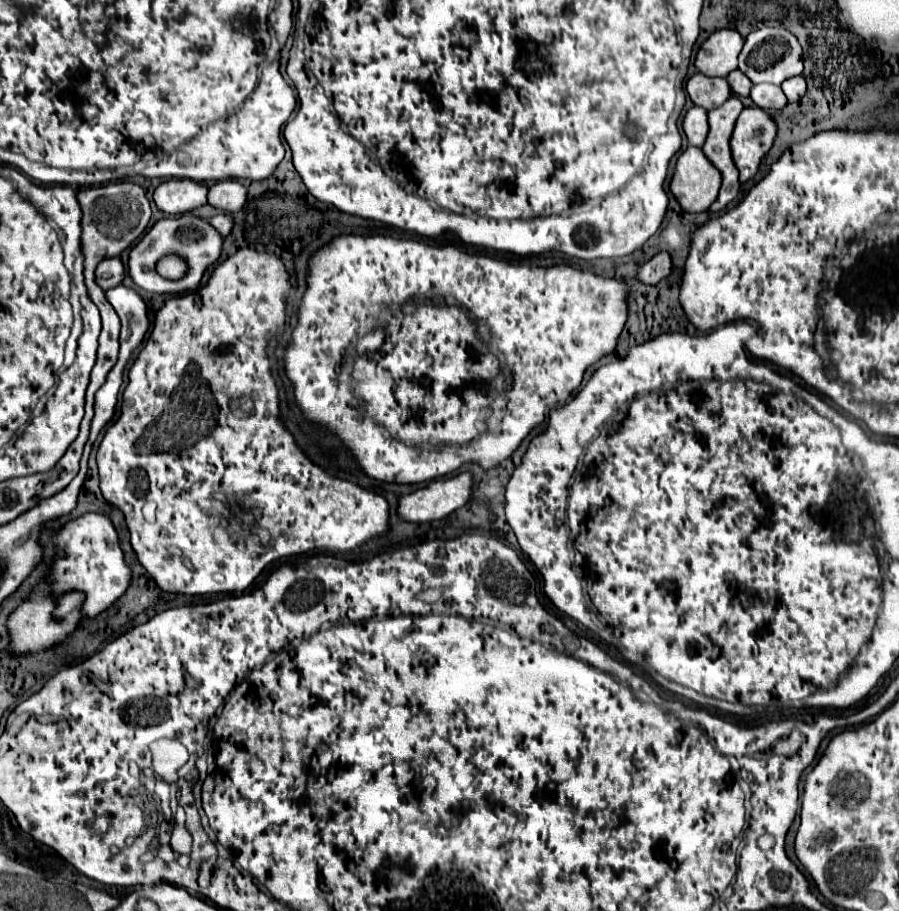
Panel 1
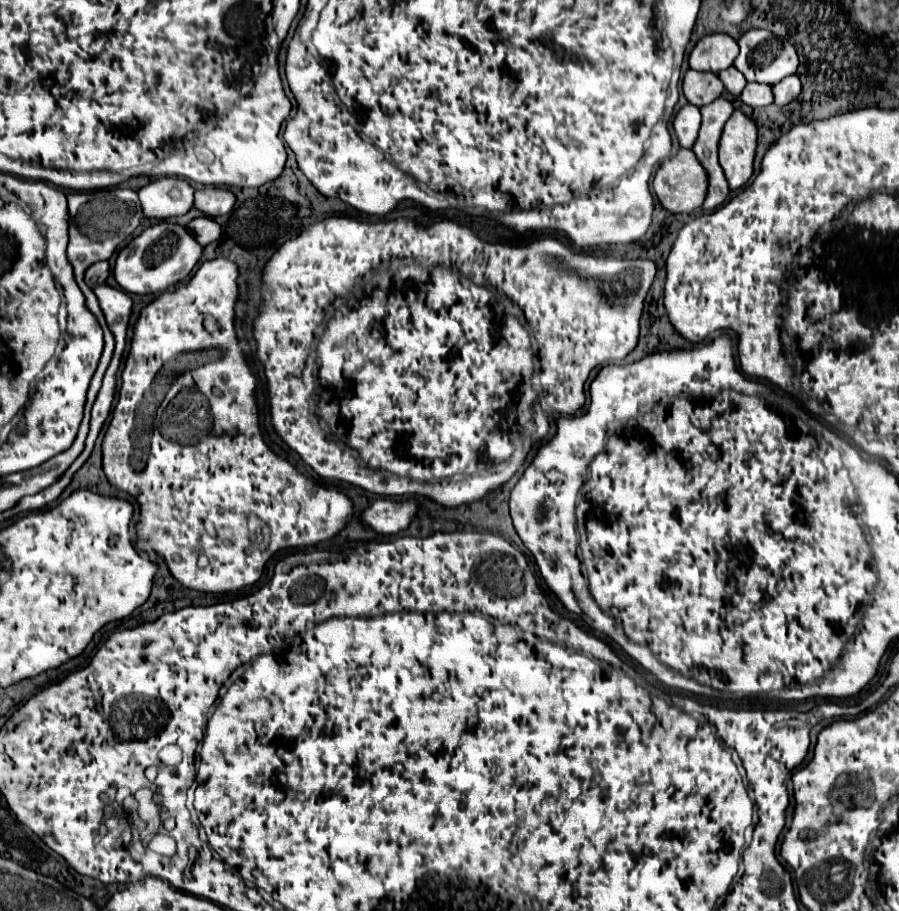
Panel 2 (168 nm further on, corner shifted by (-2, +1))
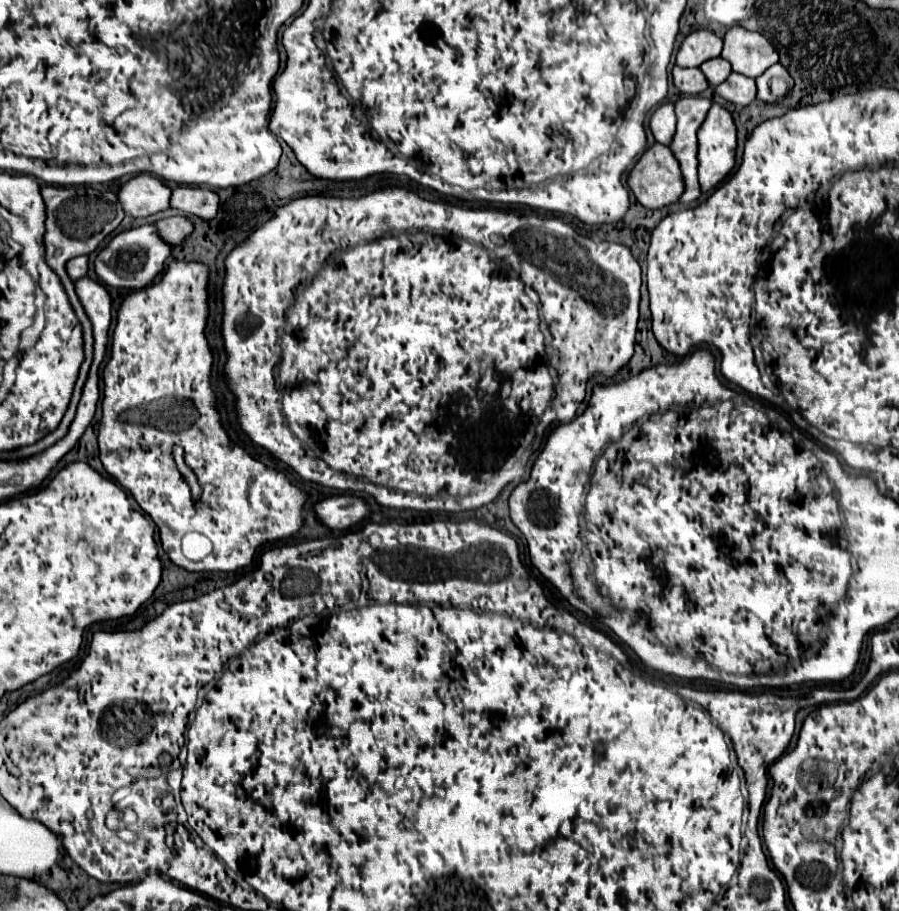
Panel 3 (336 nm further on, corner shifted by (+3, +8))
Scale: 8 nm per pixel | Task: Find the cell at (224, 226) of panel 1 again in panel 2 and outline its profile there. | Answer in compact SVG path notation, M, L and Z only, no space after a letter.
M200 216L200 218L192 220L192 222L188 222L186 230L192 232L196 242L202 244L202 246L206 246L206 244L210 244L210 242L220 238L220 226L214 220L206 218L206 216Z

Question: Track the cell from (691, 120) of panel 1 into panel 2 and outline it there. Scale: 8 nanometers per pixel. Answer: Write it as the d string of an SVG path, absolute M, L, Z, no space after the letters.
M686 104L678 110L672 122L674 134L682 148L692 148L692 140L696 140L696 132L700 128L700 110L692 104Z

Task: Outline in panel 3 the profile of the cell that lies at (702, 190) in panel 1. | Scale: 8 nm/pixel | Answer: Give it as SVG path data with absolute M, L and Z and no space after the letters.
M659 143L649 147L641 155L641 159L633 167L633 171L629 173L629 187L635 193L637 201L647 209L661 209L671 203L677 203L679 197L683 195L685 185L683 185L679 161L675 161L675 155L671 153L671 149L667 145L659 145Z

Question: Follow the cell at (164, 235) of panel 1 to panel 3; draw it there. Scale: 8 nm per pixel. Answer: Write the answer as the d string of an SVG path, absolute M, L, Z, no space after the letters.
M141 225L137 229L123 231L111 239L111 243L97 255L95 271L105 285L111 287L127 287L127 289L143 289L153 283L153 279L167 267L167 259L171 257L173 247L155 233L155 225Z

